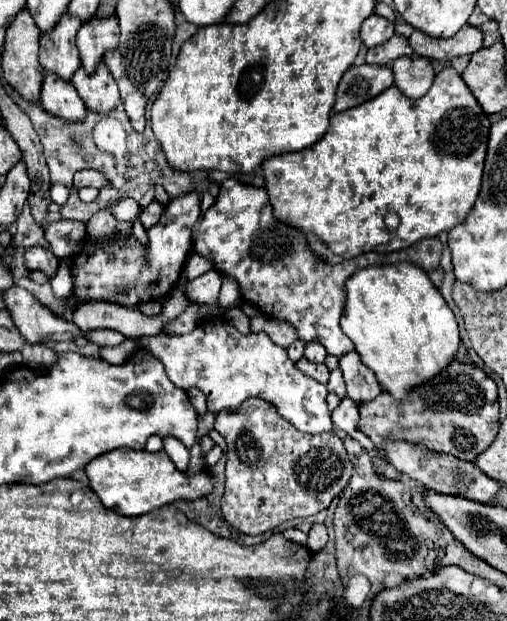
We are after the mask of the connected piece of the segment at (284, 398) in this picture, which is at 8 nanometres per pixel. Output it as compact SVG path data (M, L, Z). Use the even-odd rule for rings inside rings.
M217 318L217 320L201 320L199 326L191 334L181 336L181 334L159 332L157 336L141 338L139 344L145 350L149 350L155 358L161 360L161 364L167 370L169 380L175 386L183 388L185 392L189 392L191 388L199 388L207 396L207 410L209 412L235 410L249 396L257 396L257 398L263 398L263 400L271 402L273 406L277 406L279 414L283 414L283 418L289 420L301 432L307 432L307 434L333 432L331 414L329 414L327 404L325 404L325 396L327 396L325 384L305 376L295 366L295 362L287 356L287 350L281 348L281 346L275 346L275 342L271 342L271 338L267 338L267 334L263 334L263 332L259 332L259 334L255 334L255 332L253 334L241 334L227 320Z

